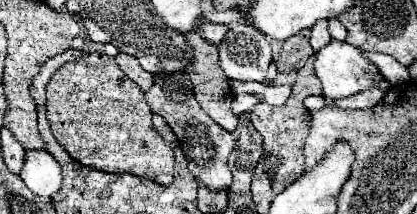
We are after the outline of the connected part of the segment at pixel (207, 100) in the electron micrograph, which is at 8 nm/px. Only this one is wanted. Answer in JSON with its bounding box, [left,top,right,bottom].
[184,33,238,131]

